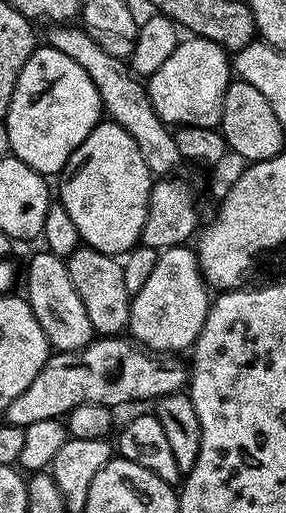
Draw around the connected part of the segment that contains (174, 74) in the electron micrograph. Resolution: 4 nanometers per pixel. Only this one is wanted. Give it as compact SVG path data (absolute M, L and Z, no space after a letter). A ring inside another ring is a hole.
M185 37L170 52L166 64L147 79L147 94L154 112L169 127L210 126L219 127L222 104L230 81L230 54L214 40Z

